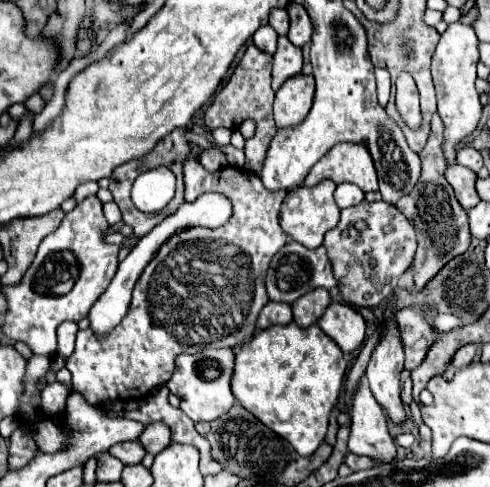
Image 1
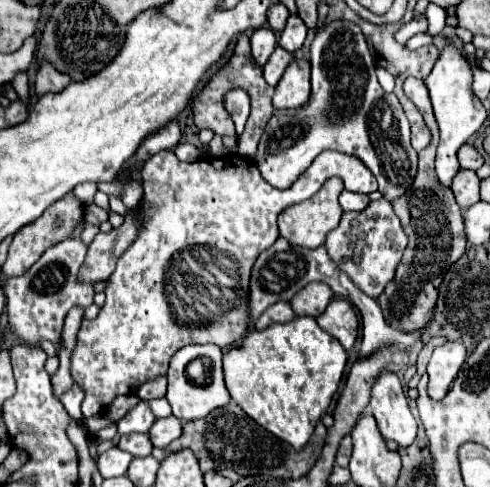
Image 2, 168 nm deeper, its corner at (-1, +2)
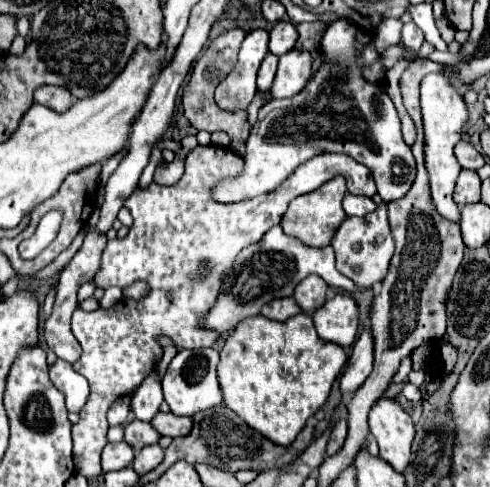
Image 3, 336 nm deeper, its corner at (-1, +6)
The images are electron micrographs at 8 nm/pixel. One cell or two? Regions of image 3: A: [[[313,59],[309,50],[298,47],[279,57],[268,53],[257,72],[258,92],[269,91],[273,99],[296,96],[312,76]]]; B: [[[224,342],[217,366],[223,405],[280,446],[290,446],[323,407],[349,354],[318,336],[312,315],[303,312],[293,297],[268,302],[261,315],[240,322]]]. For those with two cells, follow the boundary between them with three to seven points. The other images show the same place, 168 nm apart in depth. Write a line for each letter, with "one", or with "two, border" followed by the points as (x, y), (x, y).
A: two, border (279, 57), (275, 74), (269, 90)
B: two, border (302, 311), (285, 320), (275, 320), (260, 315)

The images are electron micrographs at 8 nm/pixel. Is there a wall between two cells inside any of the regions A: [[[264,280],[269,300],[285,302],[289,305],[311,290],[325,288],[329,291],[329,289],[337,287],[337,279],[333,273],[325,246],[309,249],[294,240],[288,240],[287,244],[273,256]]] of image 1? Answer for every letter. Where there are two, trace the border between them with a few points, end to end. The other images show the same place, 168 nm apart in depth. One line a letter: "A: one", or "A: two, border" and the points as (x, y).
A: one

